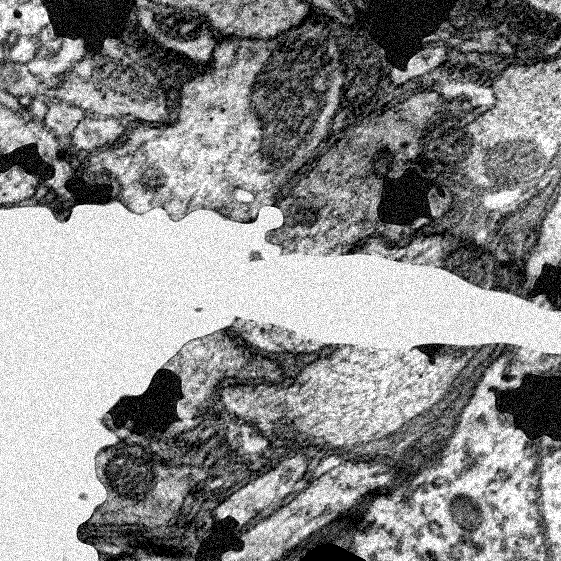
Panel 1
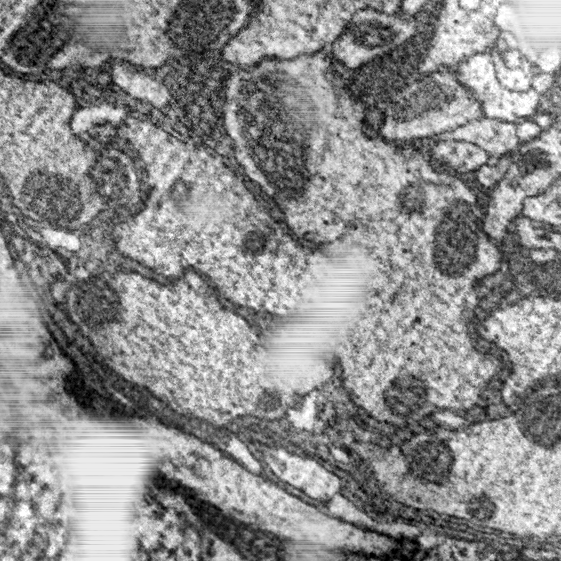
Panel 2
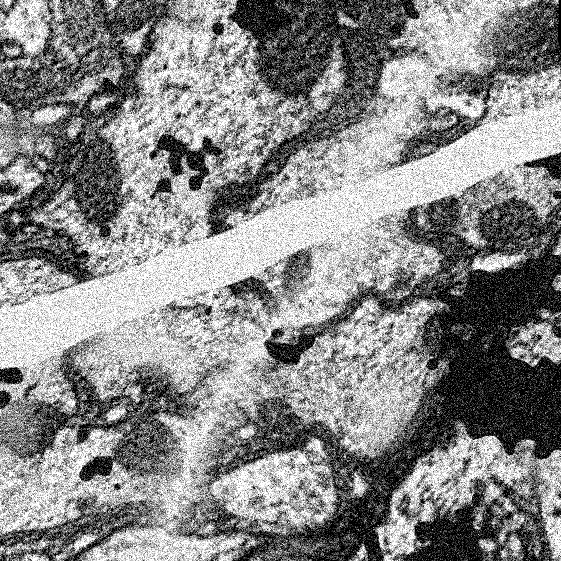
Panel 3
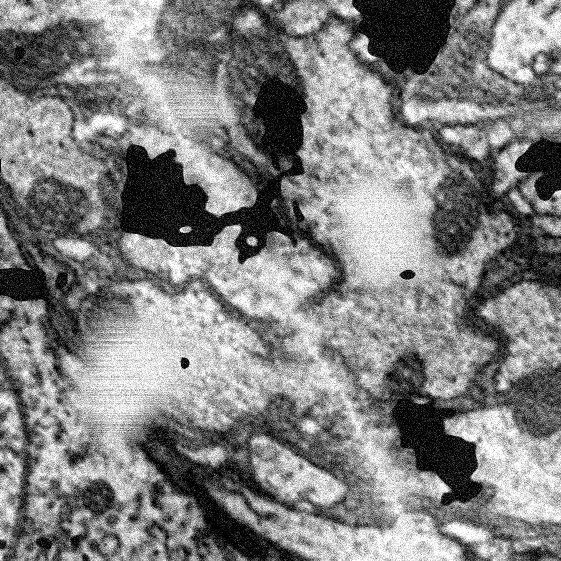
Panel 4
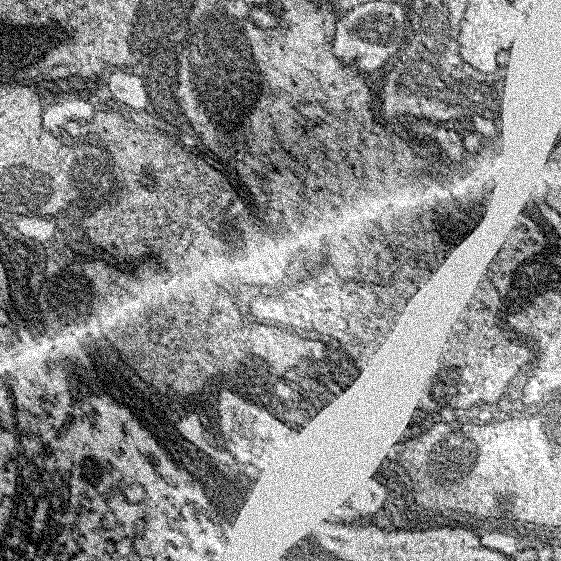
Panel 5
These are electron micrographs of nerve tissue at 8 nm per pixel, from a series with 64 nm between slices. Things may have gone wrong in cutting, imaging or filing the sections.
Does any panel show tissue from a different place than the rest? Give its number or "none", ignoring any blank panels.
none

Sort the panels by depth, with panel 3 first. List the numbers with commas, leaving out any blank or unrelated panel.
3, 5, 4, 1, 2

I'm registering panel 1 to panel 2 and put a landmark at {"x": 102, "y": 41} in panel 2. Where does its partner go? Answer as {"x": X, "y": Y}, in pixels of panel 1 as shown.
{"x": 461, "y": 22}

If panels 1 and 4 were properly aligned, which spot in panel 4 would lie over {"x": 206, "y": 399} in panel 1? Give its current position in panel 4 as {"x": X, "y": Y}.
{"x": 342, "y": 367}

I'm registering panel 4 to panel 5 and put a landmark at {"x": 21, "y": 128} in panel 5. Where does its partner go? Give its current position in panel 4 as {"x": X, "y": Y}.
{"x": 50, "y": 141}

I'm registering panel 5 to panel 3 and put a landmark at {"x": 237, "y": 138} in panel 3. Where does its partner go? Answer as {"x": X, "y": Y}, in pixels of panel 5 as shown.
{"x": 279, "y": 165}

